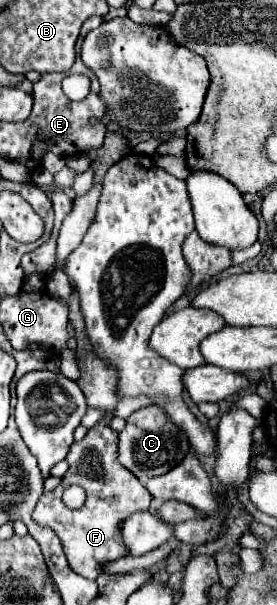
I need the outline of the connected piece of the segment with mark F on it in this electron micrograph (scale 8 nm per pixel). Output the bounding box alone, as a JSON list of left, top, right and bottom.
[33,416,151,580]

